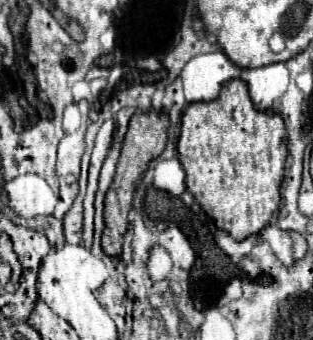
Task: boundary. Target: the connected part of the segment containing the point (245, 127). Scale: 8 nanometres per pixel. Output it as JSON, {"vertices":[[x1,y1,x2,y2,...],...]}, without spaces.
{"vertices":[[243,79,227,81,219,97,213,101,189,103,181,117,181,135,177,143,183,169,187,173,187,189,201,203,203,211,215,219,215,225,225,229,233,239,243,241,249,235,257,235,275,215,281,203,281,179,287,159,287,133,279,113,259,111]]}

